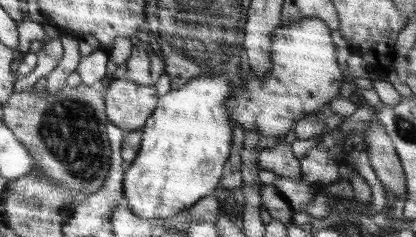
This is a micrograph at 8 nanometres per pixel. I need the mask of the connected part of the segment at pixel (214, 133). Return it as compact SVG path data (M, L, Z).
M228 75L194 77L190 83L158 98L154 113L141 129L140 151L124 173L123 201L134 215L146 220L166 219L198 203L220 186L219 180L227 169L233 146L232 120L226 109L226 102L232 94L232 79L233 76Z

